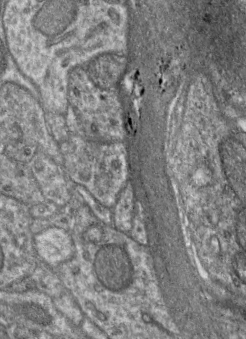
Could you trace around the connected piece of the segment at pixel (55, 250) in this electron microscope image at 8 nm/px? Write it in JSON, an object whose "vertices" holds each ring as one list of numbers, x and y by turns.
{"vertices":[[50,226,34,235,34,246,41,262,55,270,74,256,70,231]]}

